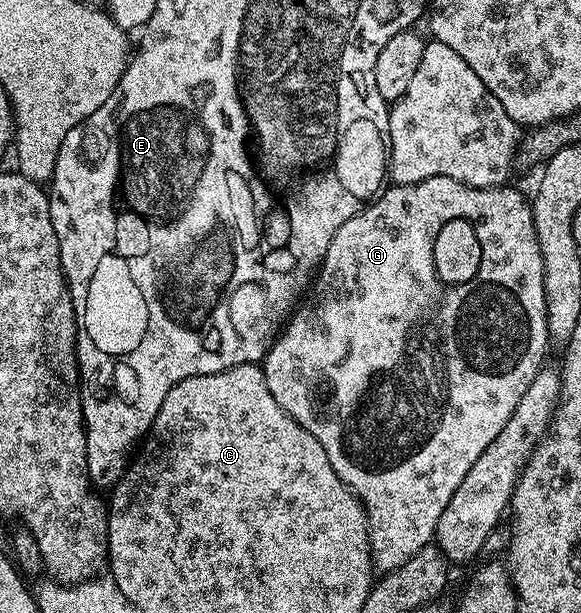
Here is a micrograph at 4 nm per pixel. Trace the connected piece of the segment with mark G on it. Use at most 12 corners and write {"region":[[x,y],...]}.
{"region":[[388,185],[261,363],[432,545],[549,351],[513,186]]}

